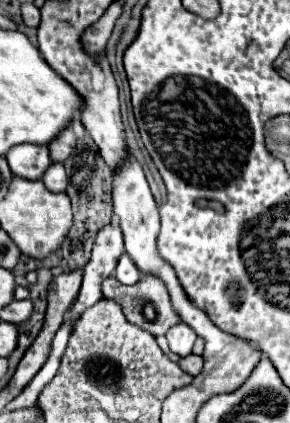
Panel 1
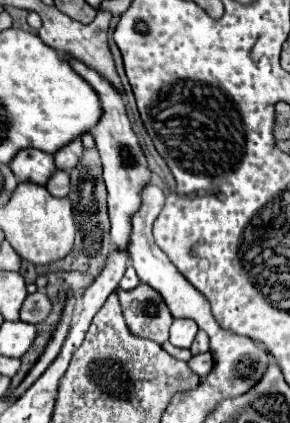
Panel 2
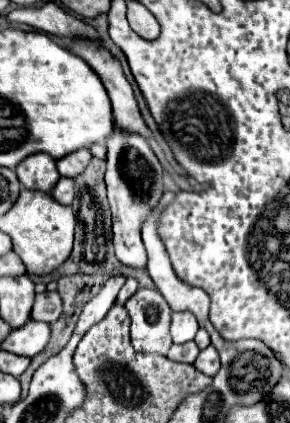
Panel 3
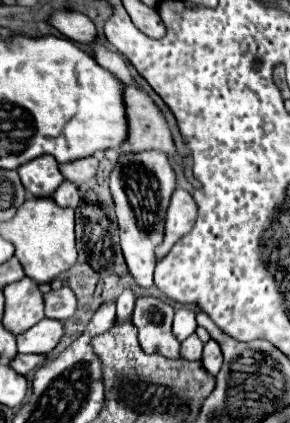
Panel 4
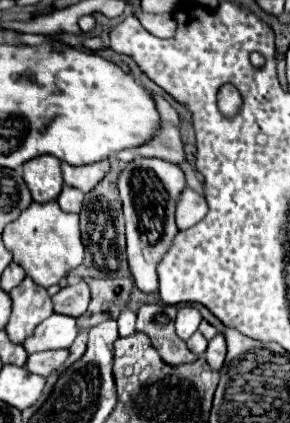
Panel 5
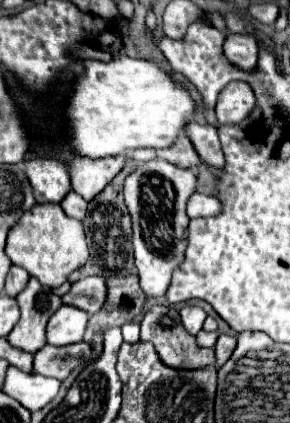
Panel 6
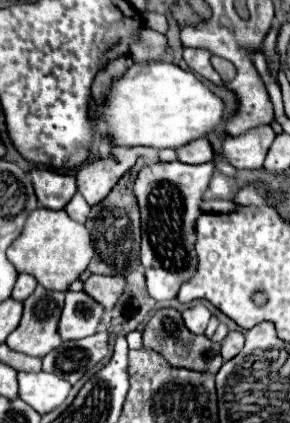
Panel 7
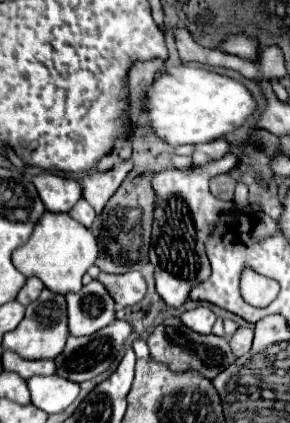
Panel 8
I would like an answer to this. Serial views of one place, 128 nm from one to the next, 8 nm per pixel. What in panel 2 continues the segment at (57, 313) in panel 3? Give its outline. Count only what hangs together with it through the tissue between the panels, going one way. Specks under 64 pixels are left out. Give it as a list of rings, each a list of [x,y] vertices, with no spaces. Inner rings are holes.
[[[44,292],[28,294],[28,300],[24,300],[24,310],[20,310],[20,318],[28,324],[40,324],[48,318],[52,310],[52,302]]]

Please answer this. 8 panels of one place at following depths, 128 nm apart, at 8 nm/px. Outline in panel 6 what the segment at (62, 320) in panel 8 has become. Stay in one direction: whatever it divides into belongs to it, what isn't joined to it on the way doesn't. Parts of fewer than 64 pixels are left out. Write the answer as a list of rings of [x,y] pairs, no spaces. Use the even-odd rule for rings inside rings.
[[[30,278],[28,286],[16,296],[20,306],[20,320],[8,334],[8,342],[24,352],[36,354],[46,342],[46,324],[50,316],[62,306],[62,298],[50,288],[44,288],[36,278]]]

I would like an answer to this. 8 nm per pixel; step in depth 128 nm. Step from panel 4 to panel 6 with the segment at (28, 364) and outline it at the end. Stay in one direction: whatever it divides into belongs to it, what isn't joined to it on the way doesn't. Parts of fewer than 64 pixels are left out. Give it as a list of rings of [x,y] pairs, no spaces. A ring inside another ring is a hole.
[[[78,342],[68,346],[44,346],[34,354],[34,372],[66,380],[74,368],[92,360],[94,346],[90,342]]]

